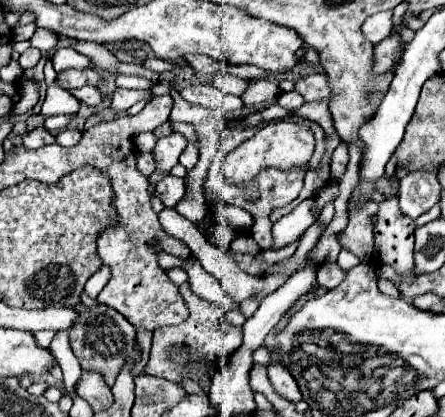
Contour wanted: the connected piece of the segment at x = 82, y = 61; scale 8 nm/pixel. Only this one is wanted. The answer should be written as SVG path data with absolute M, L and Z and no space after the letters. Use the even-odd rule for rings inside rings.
M56 48L52 54L52 64L56 72L68 70L68 68L92 68L92 60L72 48Z

